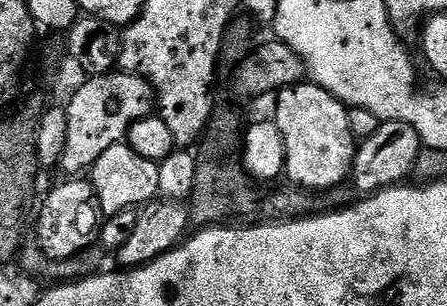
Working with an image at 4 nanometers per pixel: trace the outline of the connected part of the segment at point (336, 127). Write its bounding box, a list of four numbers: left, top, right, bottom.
[273,80,357,190]

